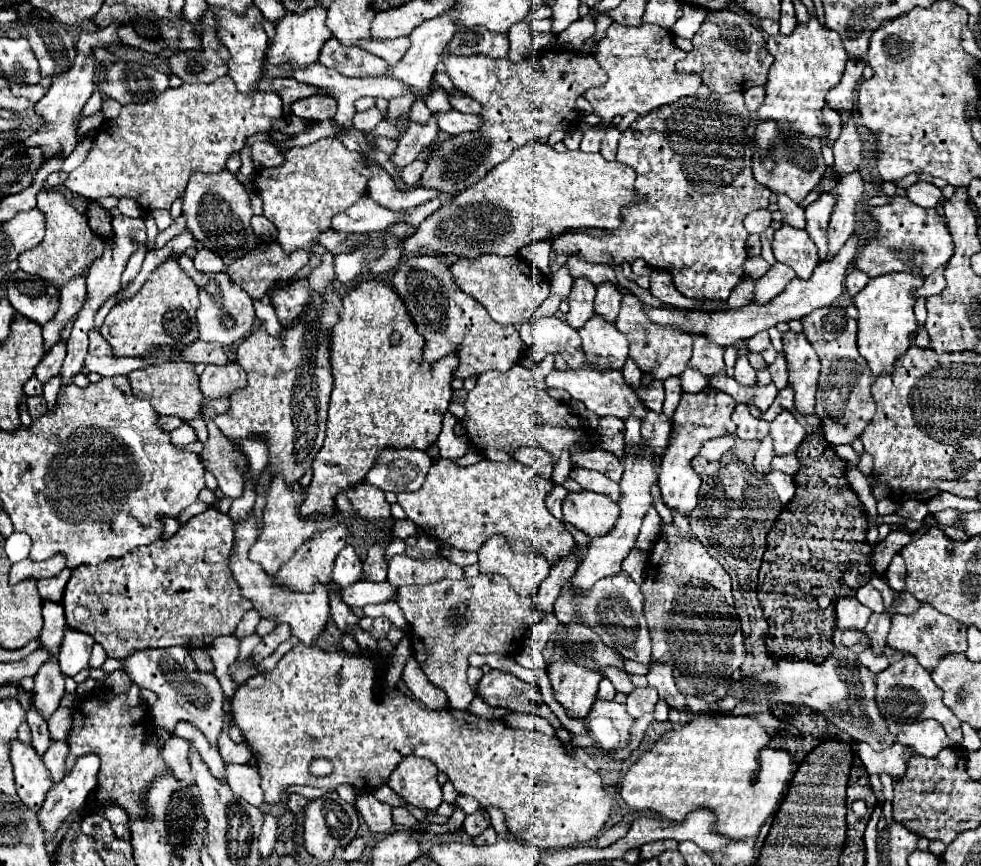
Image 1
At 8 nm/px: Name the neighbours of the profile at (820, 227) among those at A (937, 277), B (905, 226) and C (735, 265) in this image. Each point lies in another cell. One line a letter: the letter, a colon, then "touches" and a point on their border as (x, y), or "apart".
A: apart
B: apart
C: apart

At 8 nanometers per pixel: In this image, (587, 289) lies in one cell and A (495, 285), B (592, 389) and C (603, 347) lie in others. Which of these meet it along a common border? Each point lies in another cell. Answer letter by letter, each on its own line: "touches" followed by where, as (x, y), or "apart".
A: apart
B: apart
C: touches (587, 321)

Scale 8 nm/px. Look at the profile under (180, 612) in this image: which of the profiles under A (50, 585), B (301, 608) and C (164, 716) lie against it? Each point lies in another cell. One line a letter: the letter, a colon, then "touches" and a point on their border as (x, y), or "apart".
A: touches (65, 585)
B: touches (231, 571)
C: touches (156, 647)

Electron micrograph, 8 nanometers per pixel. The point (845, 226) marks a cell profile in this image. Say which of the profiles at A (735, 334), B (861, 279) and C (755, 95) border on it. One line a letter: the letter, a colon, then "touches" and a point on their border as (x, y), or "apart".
A: touches (843, 243)
B: apart
C: apart

